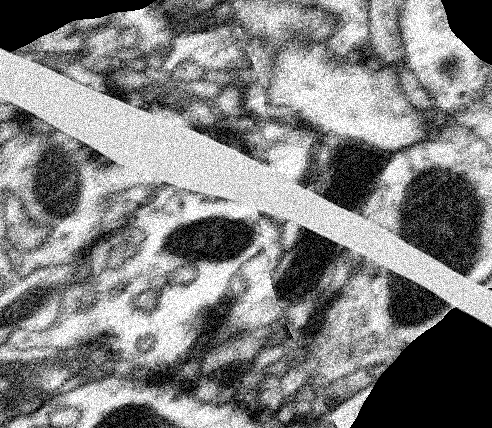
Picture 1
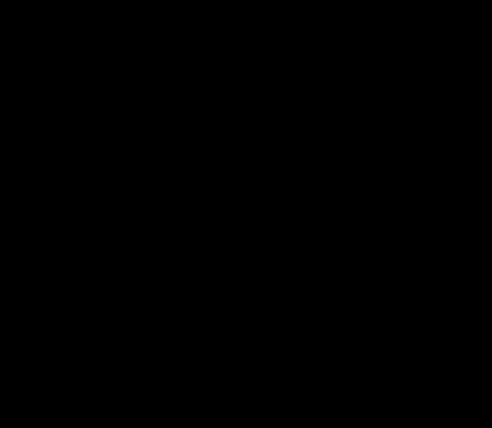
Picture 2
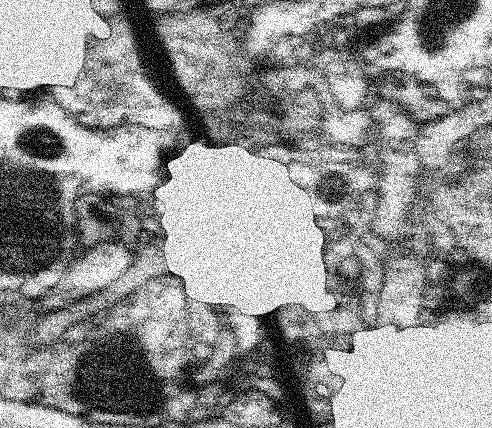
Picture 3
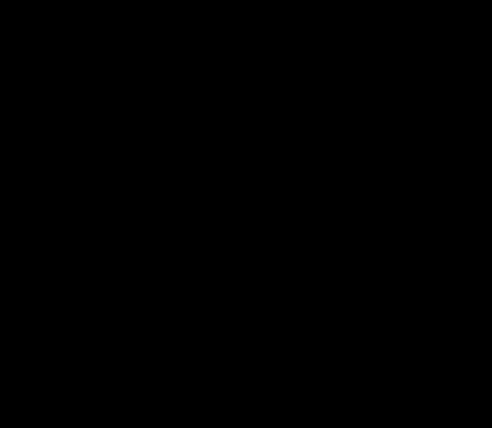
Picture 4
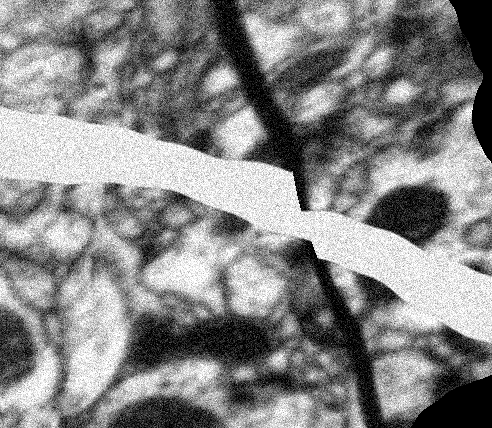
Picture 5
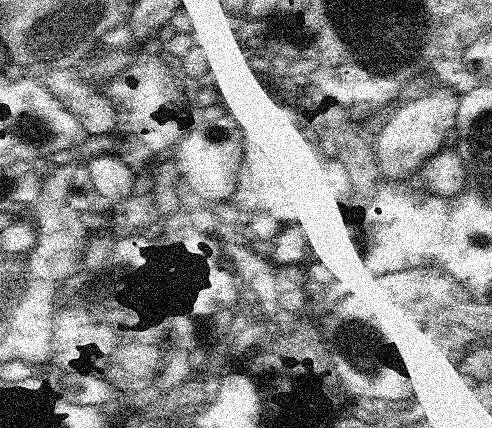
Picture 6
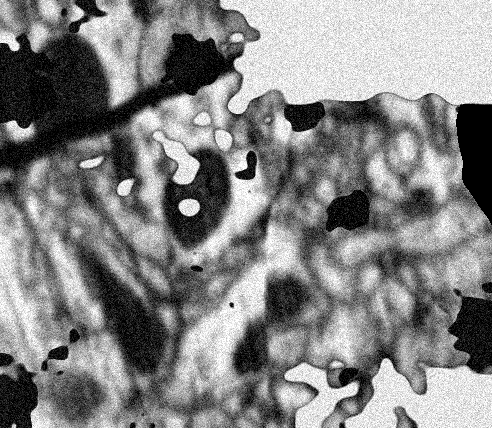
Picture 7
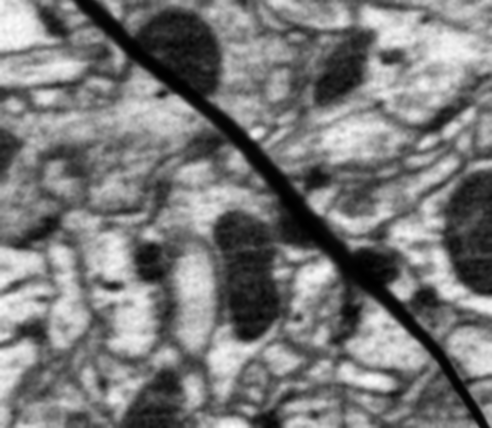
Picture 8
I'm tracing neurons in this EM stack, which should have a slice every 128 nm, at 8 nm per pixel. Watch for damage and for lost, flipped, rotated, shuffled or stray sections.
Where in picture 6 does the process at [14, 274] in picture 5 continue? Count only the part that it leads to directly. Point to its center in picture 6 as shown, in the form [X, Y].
[445, 173]

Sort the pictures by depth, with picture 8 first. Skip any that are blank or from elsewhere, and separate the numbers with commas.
8, 3, 6, 5, 1, 7

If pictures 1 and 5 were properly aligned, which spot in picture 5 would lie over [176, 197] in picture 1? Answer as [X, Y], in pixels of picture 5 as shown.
[219, 126]

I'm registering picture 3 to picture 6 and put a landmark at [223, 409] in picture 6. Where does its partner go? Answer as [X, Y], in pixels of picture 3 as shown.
[265, 35]

